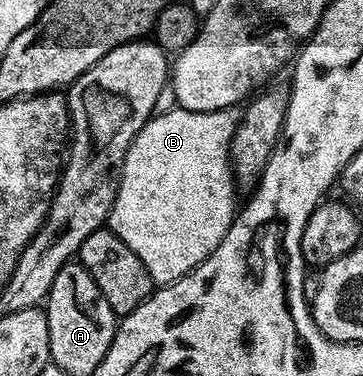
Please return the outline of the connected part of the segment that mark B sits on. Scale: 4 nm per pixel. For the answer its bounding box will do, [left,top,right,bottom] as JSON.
[107,107,239,284]

